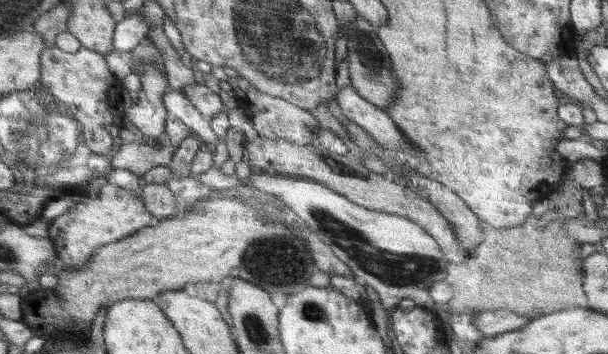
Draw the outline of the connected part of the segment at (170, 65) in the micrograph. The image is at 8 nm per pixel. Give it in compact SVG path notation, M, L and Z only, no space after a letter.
M151 27L146 37L154 43L160 50L163 60L164 69L168 76L168 81L172 85L172 89L181 91L185 85L195 85L193 72L181 62L180 55L173 48L168 37L162 31L162 27Z

